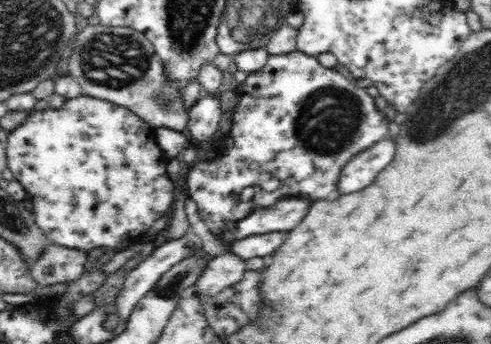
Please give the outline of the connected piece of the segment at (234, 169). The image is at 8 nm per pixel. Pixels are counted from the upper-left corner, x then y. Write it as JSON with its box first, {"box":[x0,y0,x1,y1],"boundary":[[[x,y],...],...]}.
{"box":[187,51,388,241],"boundary":[[[292,51],[286,55],[269,55],[261,70],[247,75],[239,87],[238,103],[233,108],[229,132],[217,141],[217,159],[189,166],[187,193],[197,205],[201,221],[221,241],[226,223],[244,219],[252,210],[265,208],[286,199],[326,200],[339,189],[343,165],[356,153],[388,137],[388,117],[376,106],[366,88],[344,77],[334,68],[322,67],[312,54]]]}

